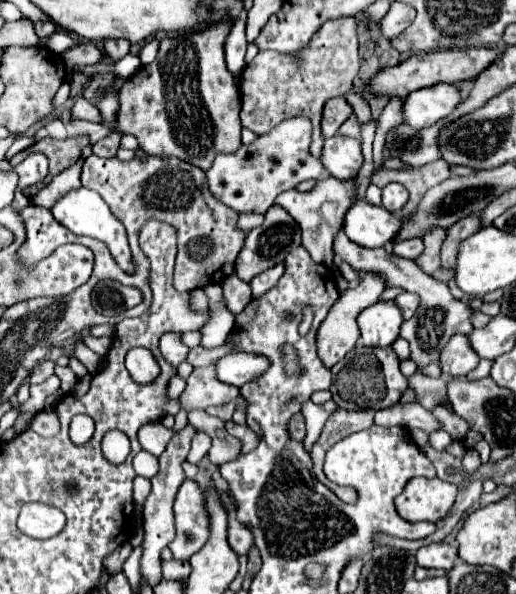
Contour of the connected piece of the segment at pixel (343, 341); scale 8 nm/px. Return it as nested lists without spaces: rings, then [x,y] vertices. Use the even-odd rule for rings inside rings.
[[[366,274],[366,276],[362,276],[362,280],[356,288],[344,290],[340,294],[340,298],[334,302],[334,306],[330,308],[326,320],[320,324],[320,330],[318,330],[318,356],[328,368],[332,368],[336,362],[340,362],[354,348],[354,344],[360,336],[356,318],[364,308],[378,302],[384,288],[386,288],[386,282],[382,282],[382,278],[378,278],[378,274]]]

